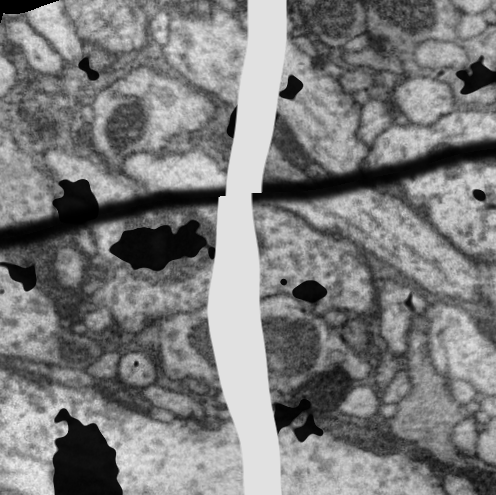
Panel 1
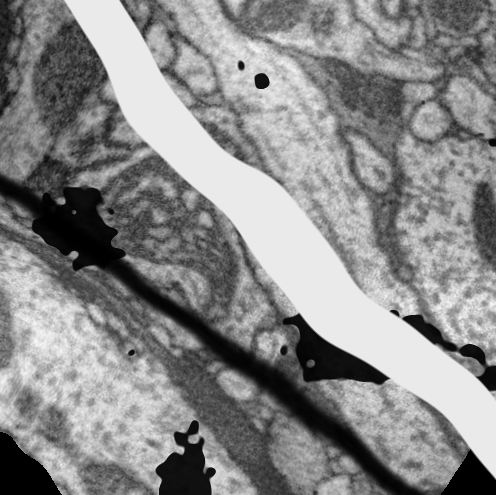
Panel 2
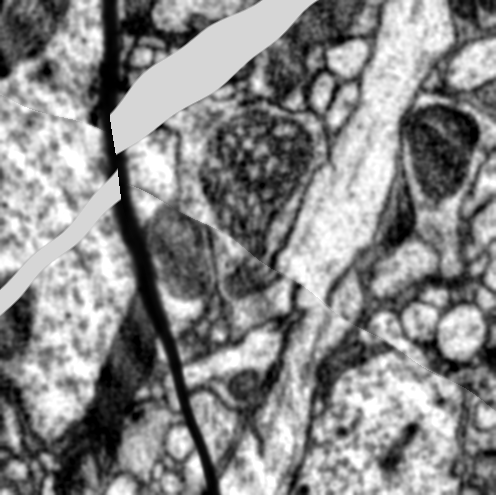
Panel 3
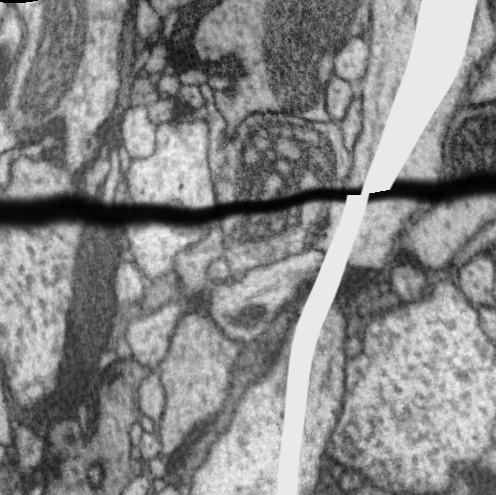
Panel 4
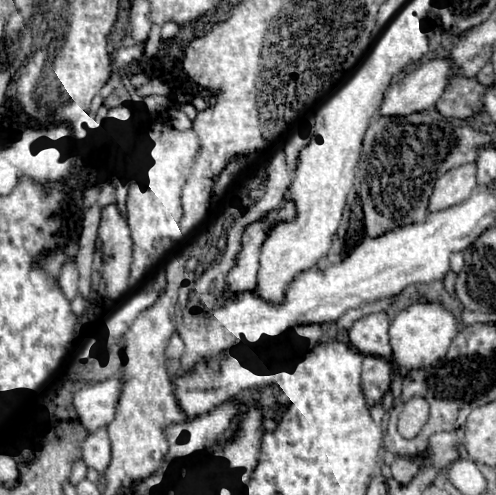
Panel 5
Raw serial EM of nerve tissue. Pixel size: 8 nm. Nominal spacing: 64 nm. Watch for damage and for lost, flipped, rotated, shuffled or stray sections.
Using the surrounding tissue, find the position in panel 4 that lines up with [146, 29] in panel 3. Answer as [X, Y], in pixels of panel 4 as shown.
[193, 66]

